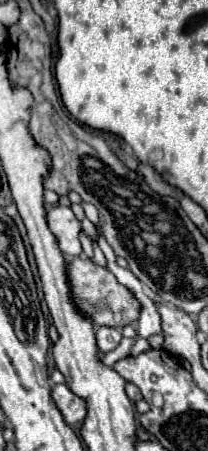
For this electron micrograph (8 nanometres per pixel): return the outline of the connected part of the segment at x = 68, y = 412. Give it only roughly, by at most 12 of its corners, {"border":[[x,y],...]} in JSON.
{"border":[[66,384],[52,386],[52,402],[68,426],[86,416],[86,404]]}

